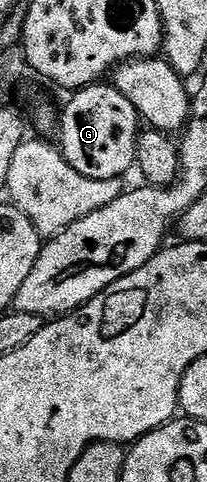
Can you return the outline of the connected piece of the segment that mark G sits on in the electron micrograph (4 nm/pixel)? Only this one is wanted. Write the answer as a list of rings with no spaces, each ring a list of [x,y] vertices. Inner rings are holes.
[[[94,85],[82,87],[72,96],[73,99],[65,107],[65,112],[59,115],[59,130],[61,129],[61,156],[68,161],[71,169],[83,173],[83,177],[92,179],[121,179],[130,170],[134,170],[137,161],[137,137],[139,134],[139,116],[135,105],[123,97],[112,85]]]

